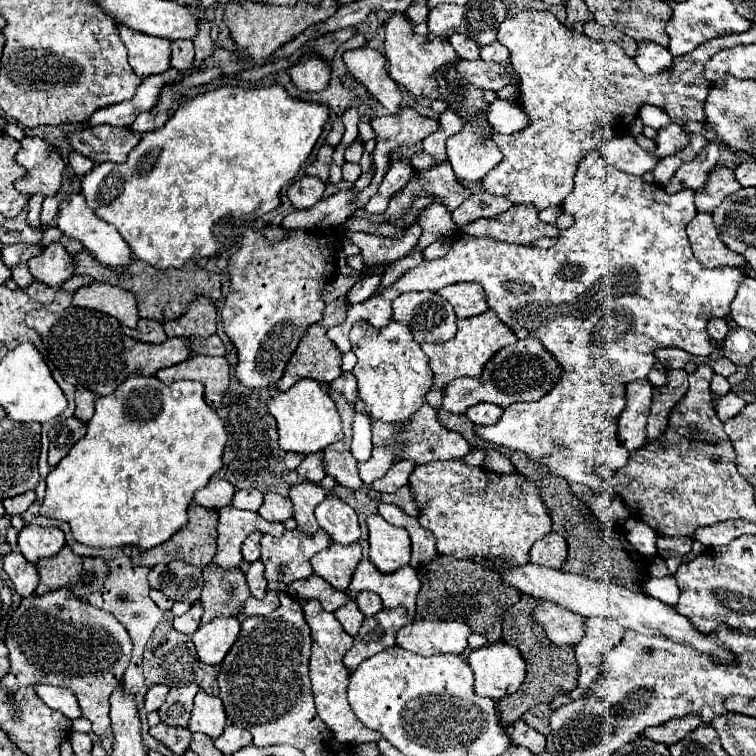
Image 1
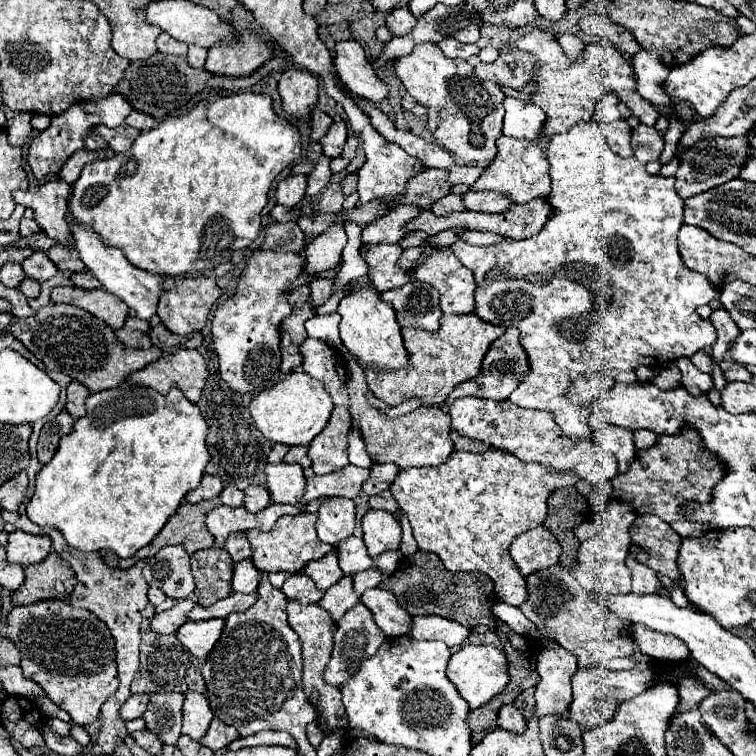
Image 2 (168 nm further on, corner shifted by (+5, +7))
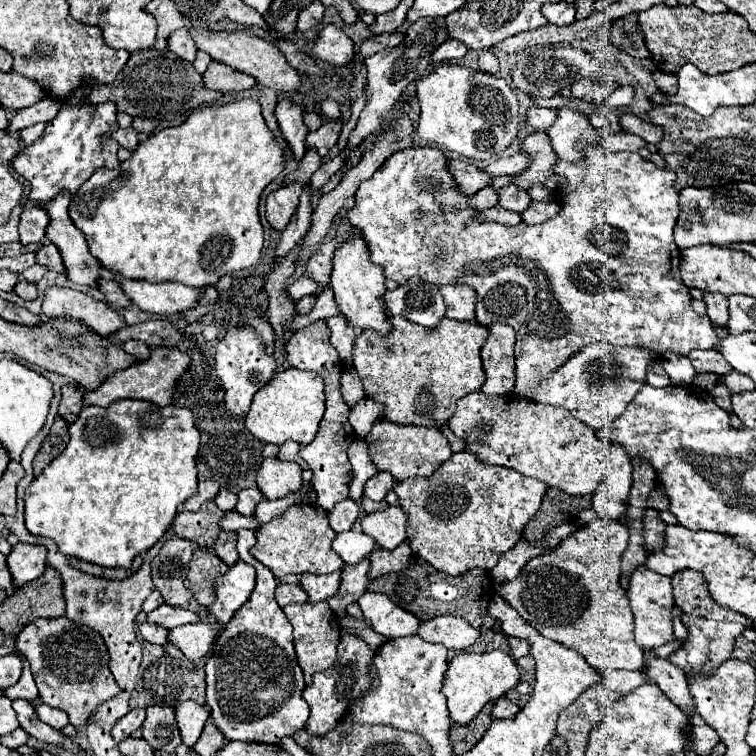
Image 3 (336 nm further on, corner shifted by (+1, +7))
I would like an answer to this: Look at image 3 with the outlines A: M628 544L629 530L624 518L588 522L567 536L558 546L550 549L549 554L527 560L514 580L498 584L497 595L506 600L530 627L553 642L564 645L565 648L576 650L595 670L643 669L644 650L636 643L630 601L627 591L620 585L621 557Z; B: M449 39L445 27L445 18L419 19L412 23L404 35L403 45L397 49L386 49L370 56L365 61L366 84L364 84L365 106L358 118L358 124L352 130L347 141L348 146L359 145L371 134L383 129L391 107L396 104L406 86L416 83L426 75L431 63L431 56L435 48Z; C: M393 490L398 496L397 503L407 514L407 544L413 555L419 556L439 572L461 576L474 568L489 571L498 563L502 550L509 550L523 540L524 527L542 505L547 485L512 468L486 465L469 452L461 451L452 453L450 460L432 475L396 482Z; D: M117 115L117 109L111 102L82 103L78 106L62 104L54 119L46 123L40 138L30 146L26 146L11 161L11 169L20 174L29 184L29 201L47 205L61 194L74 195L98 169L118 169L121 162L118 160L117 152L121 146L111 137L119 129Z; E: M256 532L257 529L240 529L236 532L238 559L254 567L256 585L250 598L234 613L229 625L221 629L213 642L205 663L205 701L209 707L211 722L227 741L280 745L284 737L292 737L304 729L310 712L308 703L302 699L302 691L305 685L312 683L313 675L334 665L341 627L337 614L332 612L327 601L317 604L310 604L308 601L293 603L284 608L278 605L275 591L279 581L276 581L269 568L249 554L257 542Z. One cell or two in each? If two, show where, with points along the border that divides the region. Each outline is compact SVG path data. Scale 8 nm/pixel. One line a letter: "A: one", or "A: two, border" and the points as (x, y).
A: one
B: one
C: one
D: one
E: two, border (282, 608), (292, 628), (295, 659), (305, 684)

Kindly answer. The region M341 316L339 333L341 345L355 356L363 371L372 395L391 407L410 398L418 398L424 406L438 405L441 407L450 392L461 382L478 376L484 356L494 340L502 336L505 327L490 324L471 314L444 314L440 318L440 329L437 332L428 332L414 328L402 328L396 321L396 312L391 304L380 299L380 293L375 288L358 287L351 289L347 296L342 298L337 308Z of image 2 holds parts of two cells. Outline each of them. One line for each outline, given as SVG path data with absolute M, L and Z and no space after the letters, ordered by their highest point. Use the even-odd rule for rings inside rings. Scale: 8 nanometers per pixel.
M375 288L351 289L351 292L342 298L337 314L341 316L339 325L341 345L355 356L360 366L379 373L412 367L410 353L406 350L402 327L396 321L394 307L380 299L380 293Z
M444 314L440 318L440 329L428 332L414 328L402 328L406 350L410 353L412 367L383 373L363 367L372 395L391 407L410 398L418 398L424 406L441 407L450 392L461 382L478 376L484 356L494 340L502 336L505 327L490 324L471 314Z

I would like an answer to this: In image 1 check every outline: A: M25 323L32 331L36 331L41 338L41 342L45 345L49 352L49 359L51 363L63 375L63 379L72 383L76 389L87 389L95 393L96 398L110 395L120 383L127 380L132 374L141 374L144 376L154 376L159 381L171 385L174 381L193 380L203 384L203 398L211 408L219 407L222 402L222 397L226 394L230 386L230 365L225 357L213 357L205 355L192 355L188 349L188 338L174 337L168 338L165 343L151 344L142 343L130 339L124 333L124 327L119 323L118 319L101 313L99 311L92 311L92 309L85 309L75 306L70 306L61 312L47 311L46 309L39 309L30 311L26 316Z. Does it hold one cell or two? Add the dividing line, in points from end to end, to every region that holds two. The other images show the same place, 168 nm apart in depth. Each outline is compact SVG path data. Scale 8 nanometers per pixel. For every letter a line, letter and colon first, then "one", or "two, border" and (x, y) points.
A: two, border (192, 356), (161, 368), (154, 376)

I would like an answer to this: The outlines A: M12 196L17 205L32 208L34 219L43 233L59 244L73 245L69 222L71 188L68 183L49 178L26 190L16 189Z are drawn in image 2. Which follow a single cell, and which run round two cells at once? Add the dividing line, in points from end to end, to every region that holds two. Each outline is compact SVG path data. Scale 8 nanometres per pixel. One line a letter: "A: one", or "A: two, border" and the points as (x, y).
A: one

